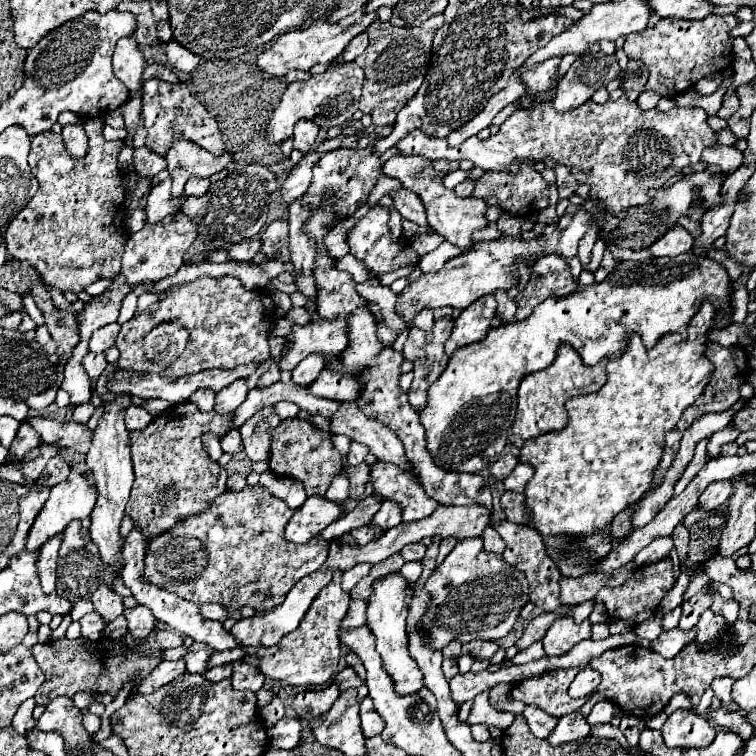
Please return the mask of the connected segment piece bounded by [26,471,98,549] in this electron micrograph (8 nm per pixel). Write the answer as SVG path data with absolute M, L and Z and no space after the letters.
M72 471L70 477L68 477L68 481L64 481L64 483L60 483L60 485L56 485L56 487L50 489L50 497L48 497L48 501L44 503L40 515L36 517L36 521L34 521L32 529L30 529L26 547L28 547L28 549L36 549L36 547L40 547L46 539L50 539L52 535L60 535L60 533L68 527L68 523L70 523L72 519L90 517L90 513L92 513L92 509L94 509L94 505L96 505L96 497L98 497L98 495L96 495L96 485L94 485L94 481L90 481L90 479L86 477L86 473L82 473L82 471Z

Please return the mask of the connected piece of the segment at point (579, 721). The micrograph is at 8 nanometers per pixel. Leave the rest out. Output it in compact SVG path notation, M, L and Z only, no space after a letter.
M580 711L564 715L556 729L552 731L552 735L548 737L548 741L552 741L552 745L562 745L562 743L572 743L572 741L580 741L584 737L590 735L590 725L586 723L584 715Z

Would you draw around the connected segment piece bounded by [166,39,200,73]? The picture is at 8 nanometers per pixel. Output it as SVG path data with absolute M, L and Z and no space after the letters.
M170 41L168 43L168 47L166 47L166 57L168 57L168 63L174 67L174 69L178 69L178 71L186 71L186 73L190 73L190 71L194 71L196 69L196 65L198 65L198 57L194 55L194 53L190 53L188 49L184 49L178 41Z

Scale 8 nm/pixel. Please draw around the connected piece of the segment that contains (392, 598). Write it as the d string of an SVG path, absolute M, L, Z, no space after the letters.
M390 573L386 577L380 577L372 585L372 595L368 599L368 627L376 635L376 651L382 657L384 669L390 673L396 685L396 693L408 695L416 693L422 687L422 671L416 665L416 661L410 657L408 651L408 633L406 633L406 617L408 617L408 603L406 603L406 589L408 581L402 577L402 573Z

